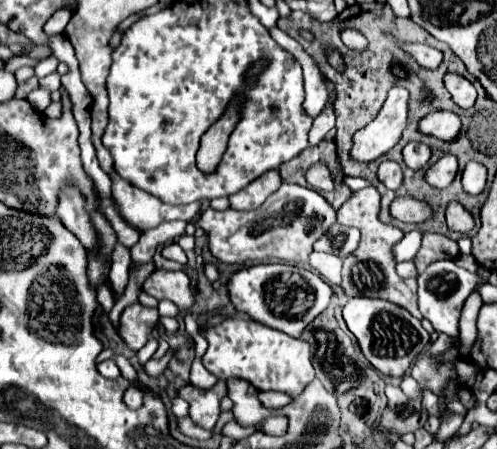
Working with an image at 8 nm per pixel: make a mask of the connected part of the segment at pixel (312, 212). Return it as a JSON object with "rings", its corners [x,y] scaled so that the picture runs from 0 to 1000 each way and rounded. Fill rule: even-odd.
{"rings":[[[567,408],[567,416],[515,470],[414,465],[390,497],[419,519],[427,568],[451,586],[527,581],[551,572],[588,590],[616,590],[632,559],[628,546],[676,497],[676,465],[632,421]]]}

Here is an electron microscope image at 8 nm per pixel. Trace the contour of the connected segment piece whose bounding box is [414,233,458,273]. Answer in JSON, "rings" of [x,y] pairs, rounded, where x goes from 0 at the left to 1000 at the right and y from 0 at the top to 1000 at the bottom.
{"rings":[[[853,519],[849,550],[833,572],[837,599],[849,608],[865,586],[881,577],[913,577],[922,568],[922,546],[913,532],[885,519]]]}

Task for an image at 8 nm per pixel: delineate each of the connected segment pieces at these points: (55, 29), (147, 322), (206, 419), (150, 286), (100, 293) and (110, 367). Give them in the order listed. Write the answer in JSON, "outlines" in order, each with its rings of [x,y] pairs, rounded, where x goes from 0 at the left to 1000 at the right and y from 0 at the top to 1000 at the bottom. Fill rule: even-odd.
{"outlines":[[[[125,20],[109,29],[89,56],[89,71],[97,78],[125,76],[131,67],[133,51],[141,47],[145,29],[137,20]]],[[[282,675],[258,679],[245,693],[241,706],[241,728],[237,728],[237,746],[254,759],[254,768],[270,782],[286,777],[298,764],[298,751],[306,742],[306,733],[318,719],[318,688],[298,688]]],[[[366,857],[358,866],[358,884],[374,889],[378,902],[382,902],[382,933],[406,951],[406,955],[419,955],[427,960],[435,938],[439,938],[439,924],[443,924],[443,893],[447,884],[455,880],[455,862],[443,862],[443,857],[431,857],[427,866],[398,866],[390,857]]],[[[314,599],[290,630],[290,648],[318,670],[346,670],[366,697],[378,697],[390,679],[390,657],[382,644],[382,621],[370,604]]],[[[207,630],[195,644],[195,666],[209,695],[217,697],[229,682],[227,648],[219,630]]],[[[215,800],[195,813],[197,829],[217,842],[217,844],[233,844],[243,835],[241,822],[237,822],[237,813],[229,808],[229,800]]]]}

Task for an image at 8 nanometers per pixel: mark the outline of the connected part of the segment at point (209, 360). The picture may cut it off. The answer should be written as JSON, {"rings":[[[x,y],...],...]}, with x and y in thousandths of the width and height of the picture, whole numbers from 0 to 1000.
{"rings":[[[451,710],[414,737],[419,782],[406,795],[410,817],[439,844],[495,844],[519,871],[567,871],[588,889],[632,844],[624,768],[612,755],[592,755],[567,737],[515,715]]]}

